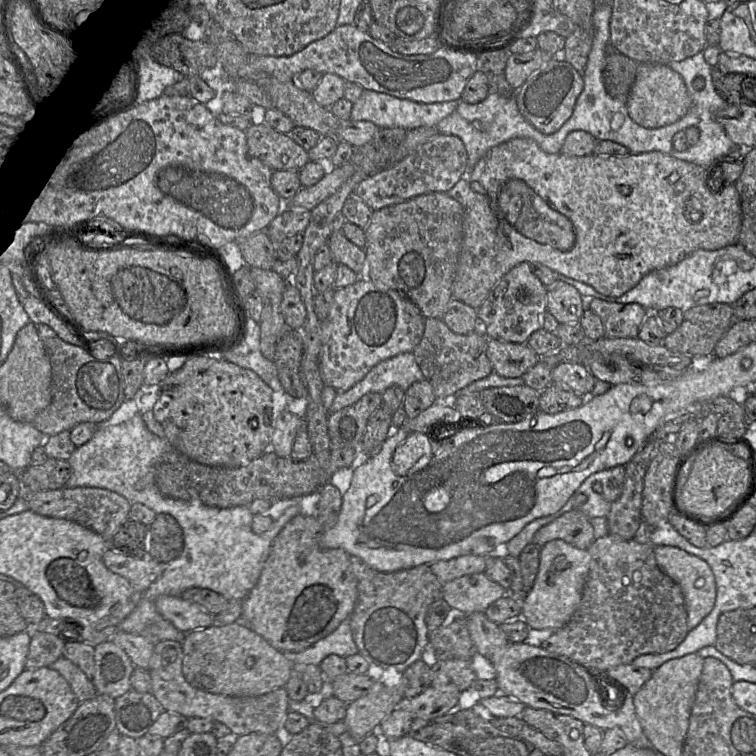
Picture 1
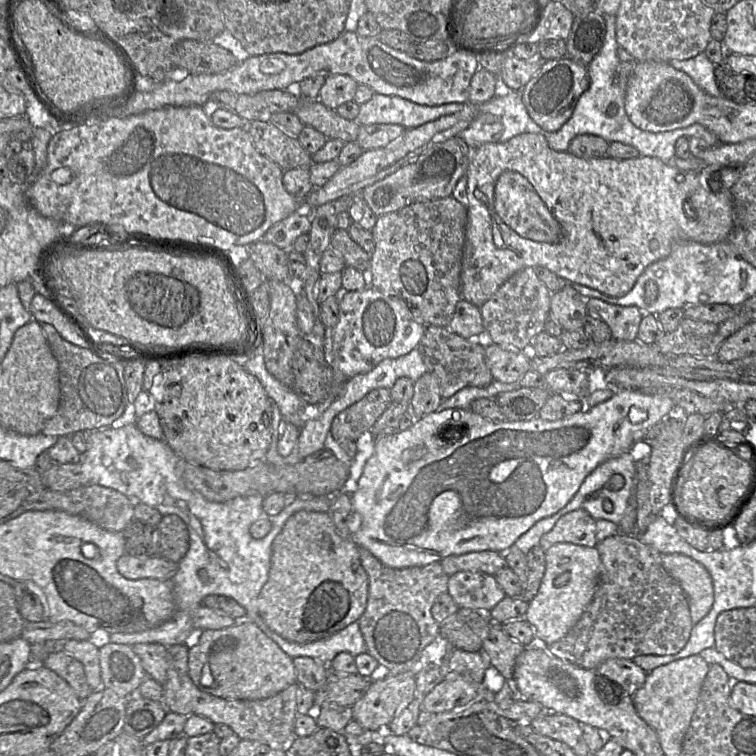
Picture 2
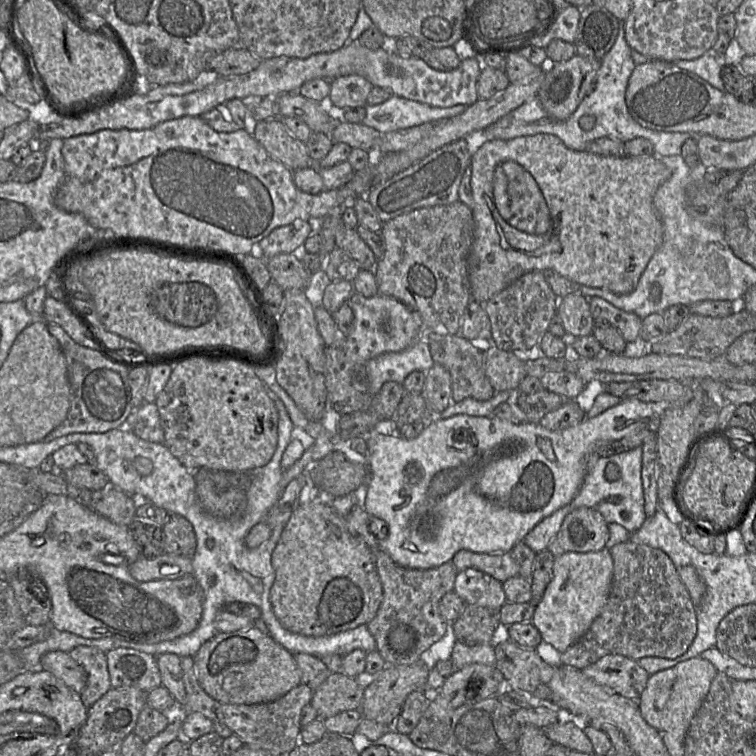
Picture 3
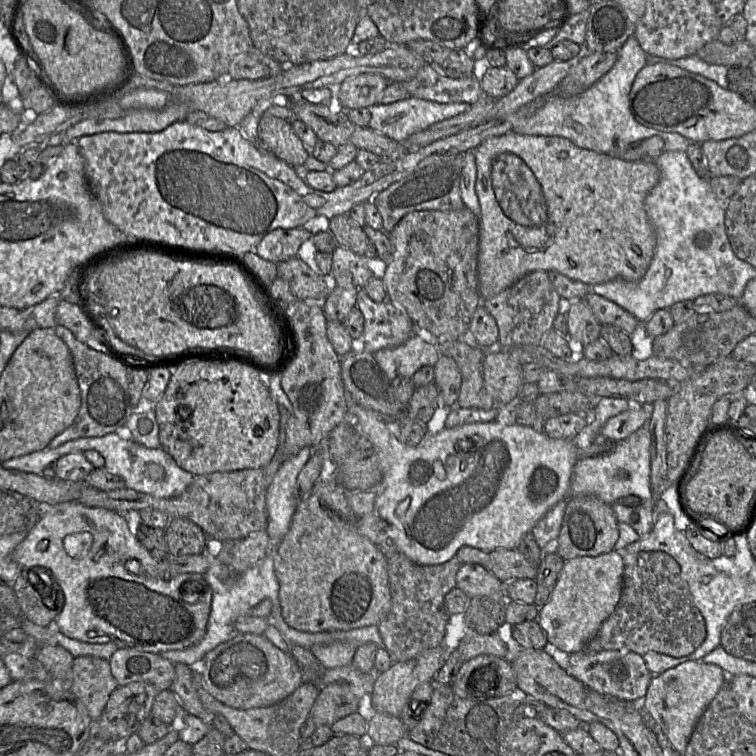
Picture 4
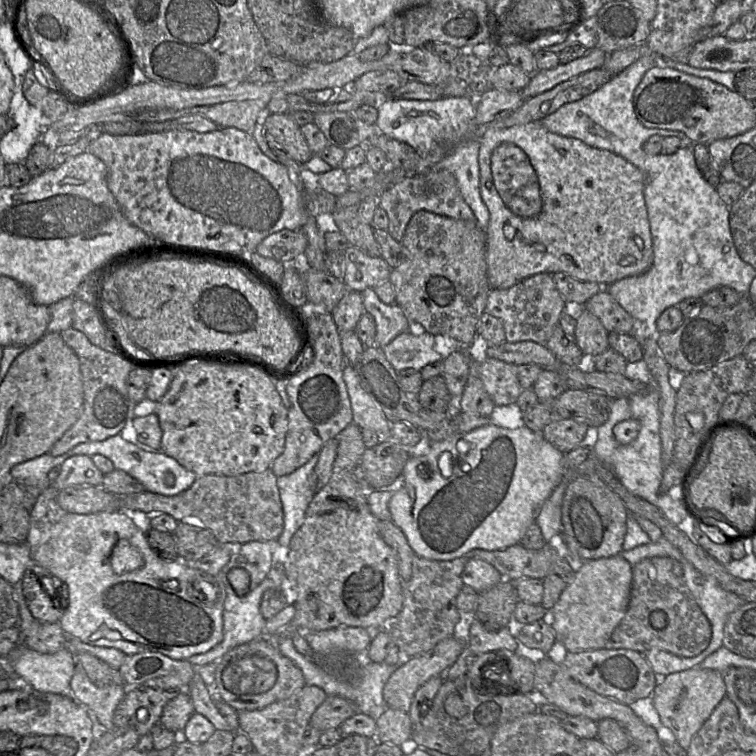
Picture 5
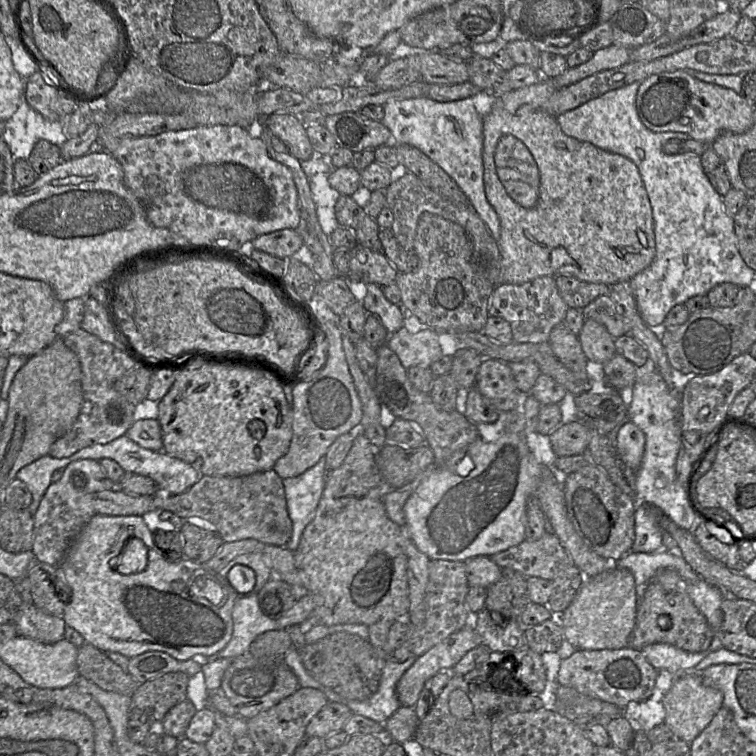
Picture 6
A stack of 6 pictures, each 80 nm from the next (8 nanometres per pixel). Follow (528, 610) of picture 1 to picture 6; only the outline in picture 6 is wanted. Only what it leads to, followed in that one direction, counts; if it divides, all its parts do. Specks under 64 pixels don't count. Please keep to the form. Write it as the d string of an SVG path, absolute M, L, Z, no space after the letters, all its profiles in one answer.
M614 567L598 575L586 577L571 604L558 616L567 640L577 650L620 649L629 647L637 608L633 574Z

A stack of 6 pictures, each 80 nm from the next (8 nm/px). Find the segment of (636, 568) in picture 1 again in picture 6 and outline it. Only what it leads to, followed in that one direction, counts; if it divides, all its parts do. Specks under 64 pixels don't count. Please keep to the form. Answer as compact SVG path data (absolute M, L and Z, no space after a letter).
M673 569L658 571L650 580L642 598L637 599L636 620L632 633L629 636L629 647L643 649L655 643L666 643L687 652L705 651L712 642L713 631L706 618L693 604L687 592L687 584Z

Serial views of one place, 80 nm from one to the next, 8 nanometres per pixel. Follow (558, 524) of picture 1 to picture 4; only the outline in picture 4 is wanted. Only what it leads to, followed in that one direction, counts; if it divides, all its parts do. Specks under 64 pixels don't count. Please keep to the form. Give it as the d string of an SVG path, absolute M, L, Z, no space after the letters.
M580 495L568 500L560 533L553 549L565 561L579 557L597 557L615 549L619 538L618 521L610 505L593 495Z

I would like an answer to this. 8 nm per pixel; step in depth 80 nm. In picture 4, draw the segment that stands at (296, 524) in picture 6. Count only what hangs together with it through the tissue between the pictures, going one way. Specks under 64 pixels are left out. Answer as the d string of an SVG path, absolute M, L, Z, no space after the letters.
M303 447L295 455L284 459L269 484L266 493L267 525L266 532L271 539L282 539L288 531L298 500L294 496L297 476L311 455L315 447Z

